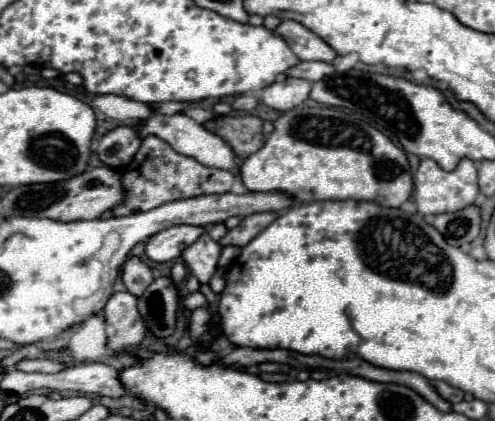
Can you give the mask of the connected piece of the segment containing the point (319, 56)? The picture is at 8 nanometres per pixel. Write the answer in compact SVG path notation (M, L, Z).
M283 20L273 32L289 44L289 48L295 52L299 60L331 62L337 56L331 46L327 46L317 34L309 32L301 22Z

